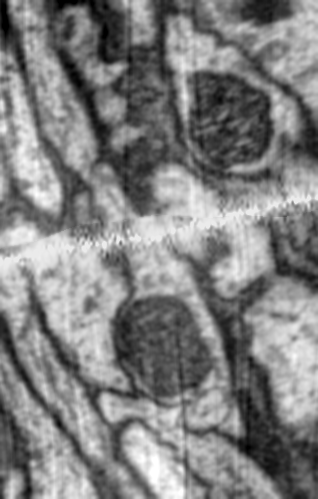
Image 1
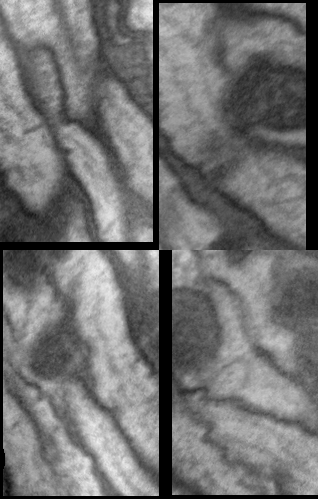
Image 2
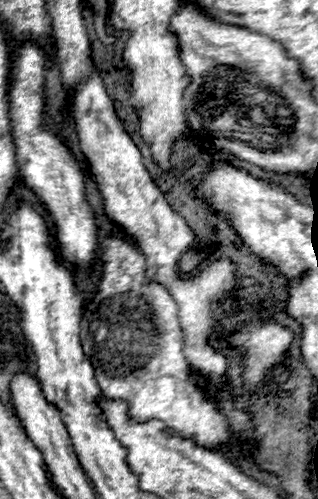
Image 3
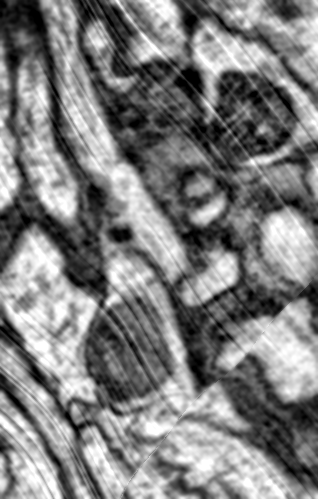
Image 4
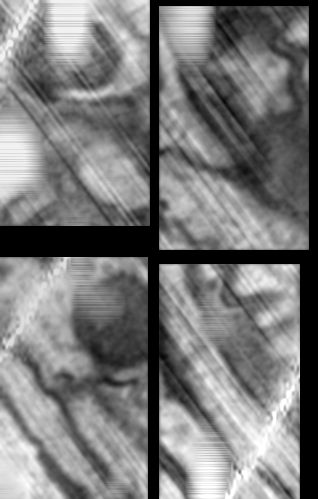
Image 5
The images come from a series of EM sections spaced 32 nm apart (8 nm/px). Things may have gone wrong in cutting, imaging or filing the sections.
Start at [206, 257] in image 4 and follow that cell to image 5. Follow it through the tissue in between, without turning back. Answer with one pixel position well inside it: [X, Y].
[25, 209]

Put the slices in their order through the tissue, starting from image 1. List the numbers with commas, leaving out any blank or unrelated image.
1, 4, 5, 3, 2

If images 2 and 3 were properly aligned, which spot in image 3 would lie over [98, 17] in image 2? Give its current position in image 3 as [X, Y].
[89, 16]

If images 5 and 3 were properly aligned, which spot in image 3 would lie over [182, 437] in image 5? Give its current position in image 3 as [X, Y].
[49, 171]

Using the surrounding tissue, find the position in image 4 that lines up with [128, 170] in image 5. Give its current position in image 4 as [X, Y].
[306, 240]

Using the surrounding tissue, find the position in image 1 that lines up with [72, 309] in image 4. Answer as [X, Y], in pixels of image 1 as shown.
[99, 288]

